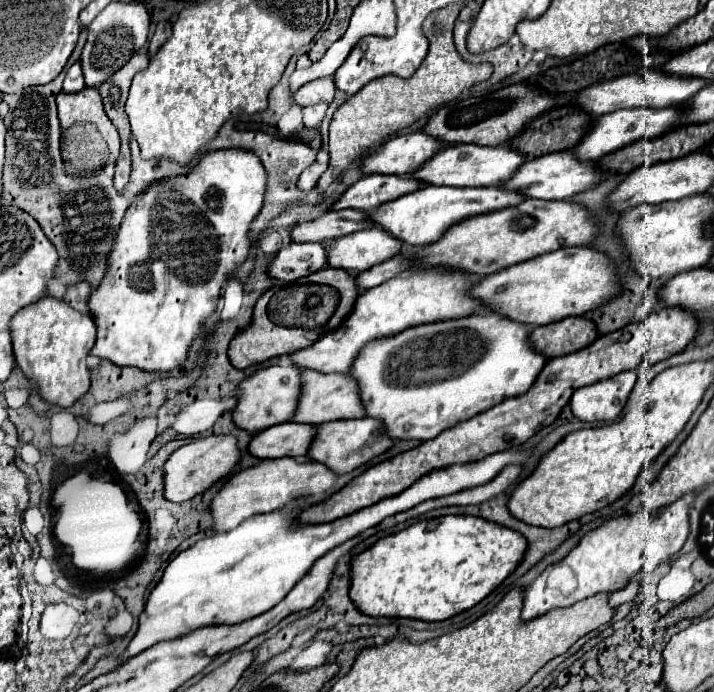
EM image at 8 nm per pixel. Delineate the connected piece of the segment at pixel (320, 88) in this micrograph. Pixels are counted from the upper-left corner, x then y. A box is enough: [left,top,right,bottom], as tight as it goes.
[294,78,336,106]

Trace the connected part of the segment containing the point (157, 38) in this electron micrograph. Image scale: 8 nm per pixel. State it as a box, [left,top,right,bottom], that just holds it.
[148,20,172,56]

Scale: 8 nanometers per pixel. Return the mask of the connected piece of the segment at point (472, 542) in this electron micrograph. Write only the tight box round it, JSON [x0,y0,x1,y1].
[350,516,528,620]

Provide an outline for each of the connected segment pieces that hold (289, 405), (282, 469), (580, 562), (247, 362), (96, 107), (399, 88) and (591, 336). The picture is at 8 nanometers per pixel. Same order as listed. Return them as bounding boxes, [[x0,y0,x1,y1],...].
[[232,364,302,432],[212,458,336,532],[522,498,690,620],[228,286,312,368],[58,88,120,176],[318,8,492,192],[532,318,598,358]]

